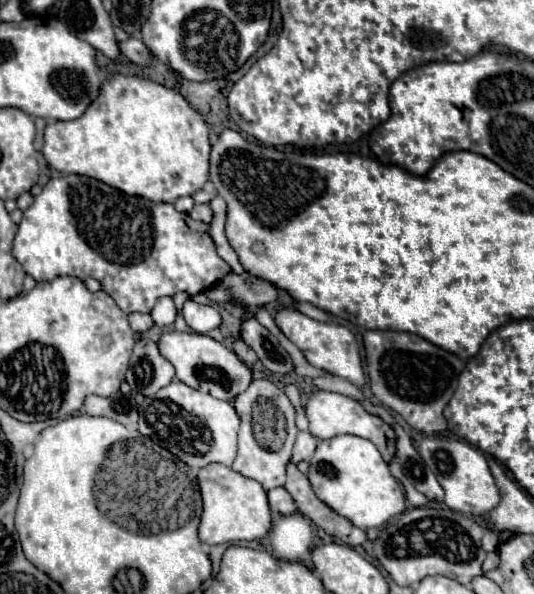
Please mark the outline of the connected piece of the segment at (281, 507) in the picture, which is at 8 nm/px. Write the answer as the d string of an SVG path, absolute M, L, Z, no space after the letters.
M276 487L274 491L268 491L268 501L270 501L270 509L274 513L290 515L290 513L296 511L296 503L294 503L292 495L284 487Z

